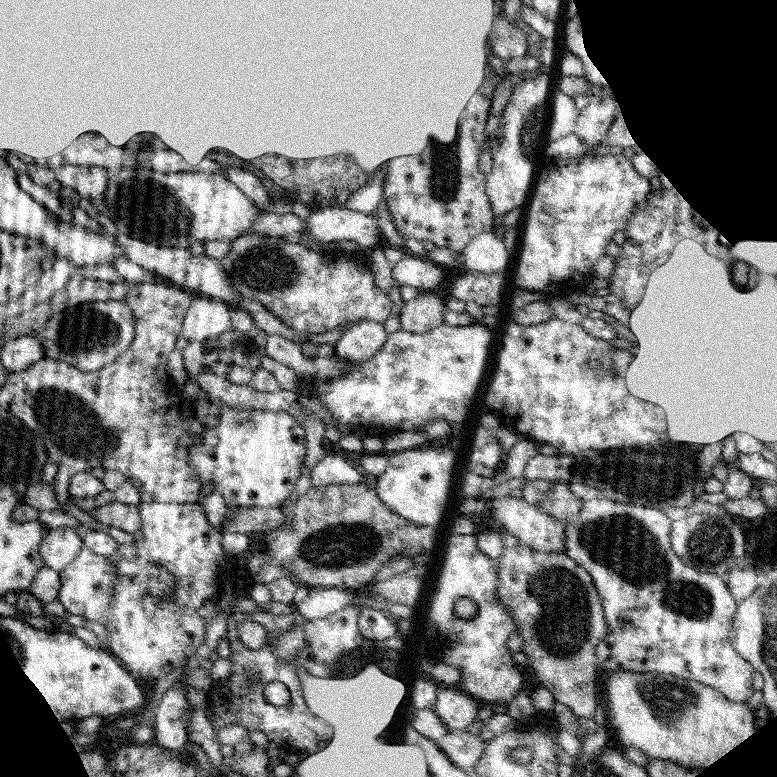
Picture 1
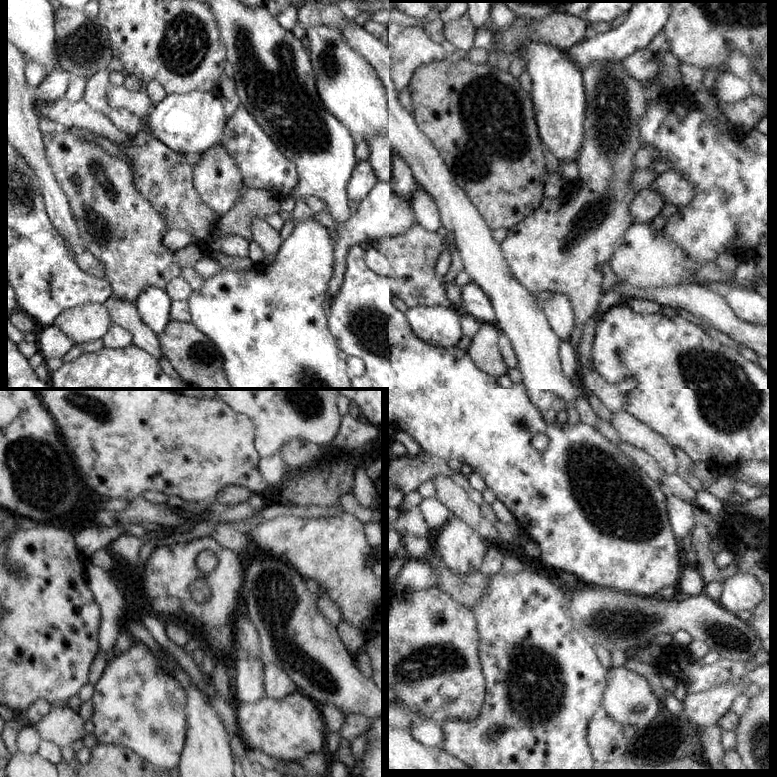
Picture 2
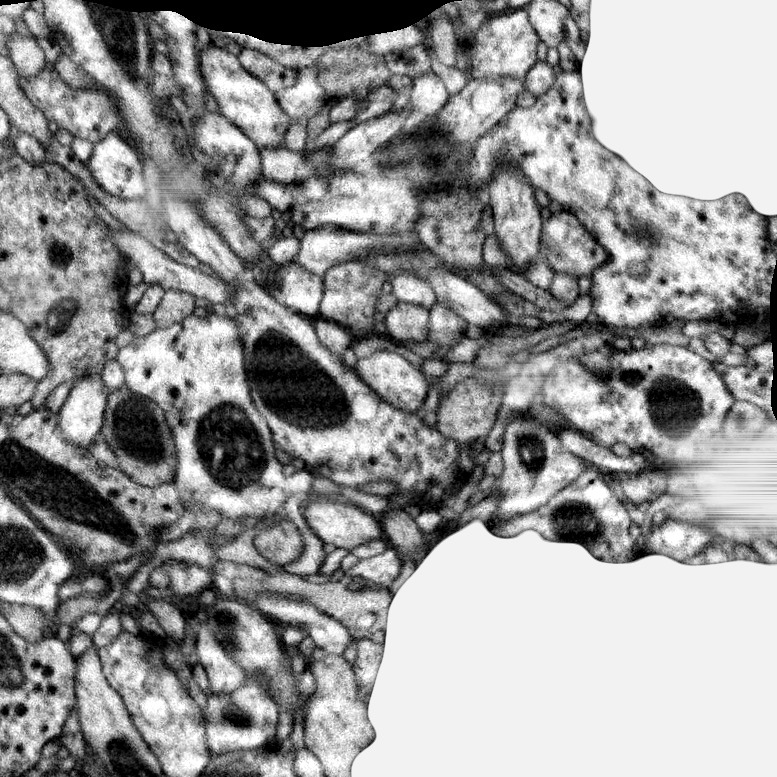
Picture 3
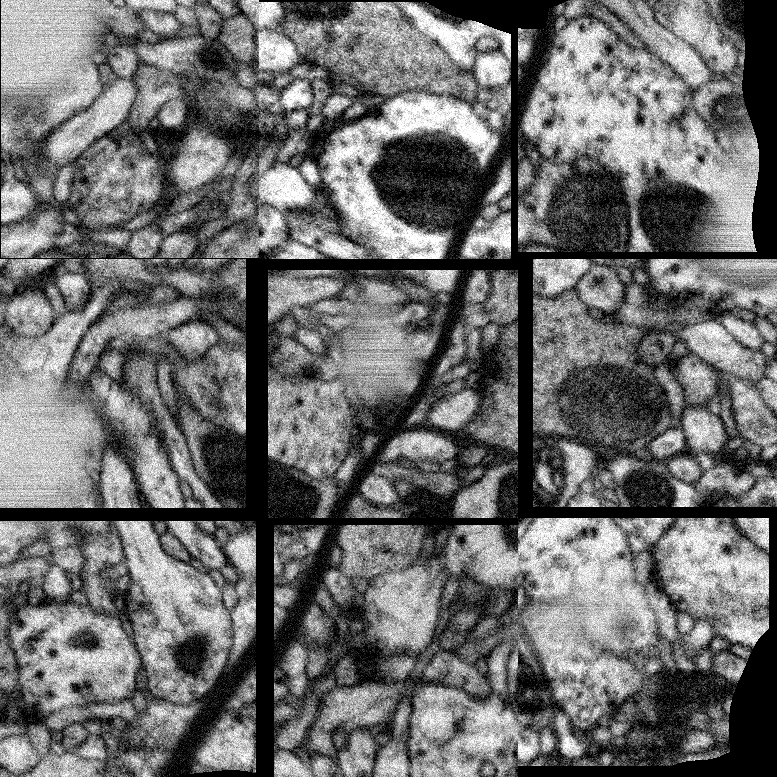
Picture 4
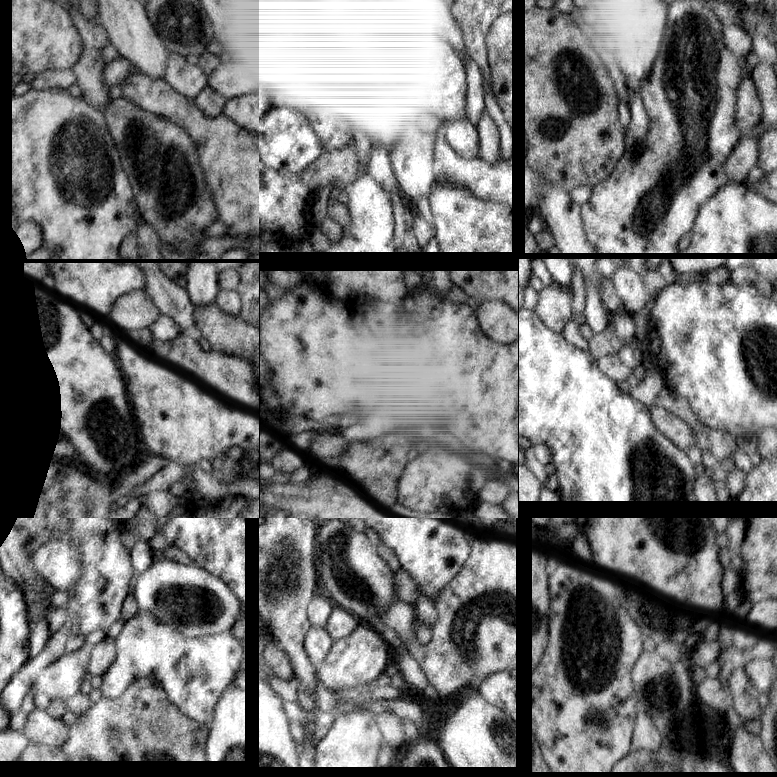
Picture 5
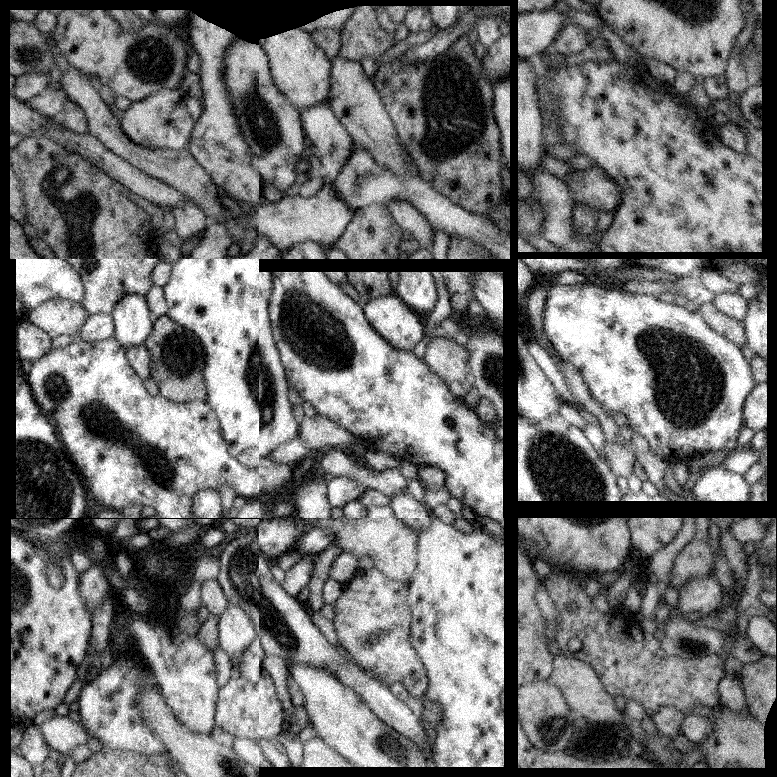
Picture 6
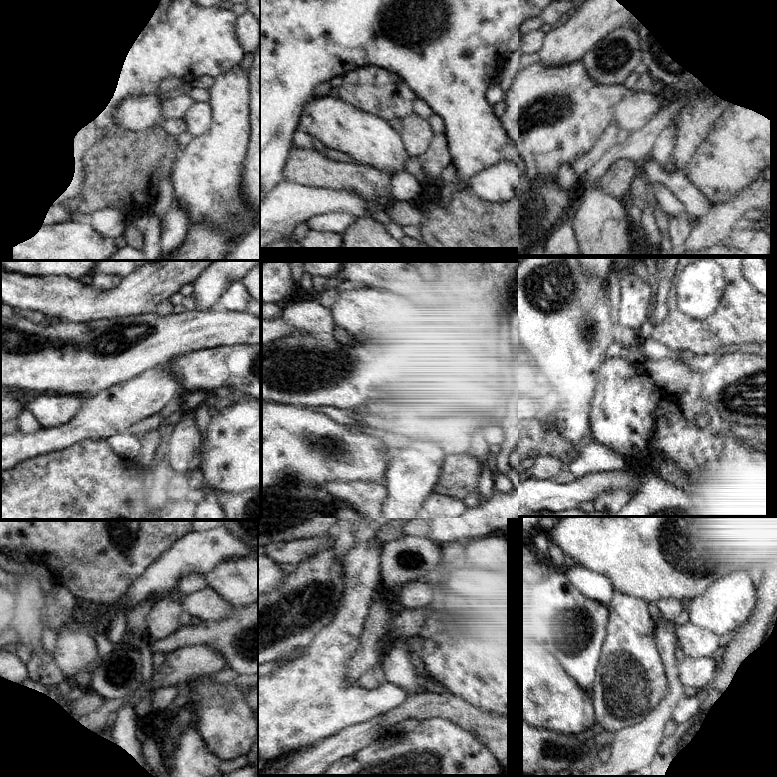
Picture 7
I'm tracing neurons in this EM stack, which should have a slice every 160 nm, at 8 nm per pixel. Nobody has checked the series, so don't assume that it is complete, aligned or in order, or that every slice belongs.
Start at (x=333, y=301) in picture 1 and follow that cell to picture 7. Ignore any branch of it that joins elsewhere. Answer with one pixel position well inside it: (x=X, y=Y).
(x=272, y=282)

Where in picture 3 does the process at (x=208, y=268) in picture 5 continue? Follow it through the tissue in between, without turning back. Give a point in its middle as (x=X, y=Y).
(x=82, y=413)

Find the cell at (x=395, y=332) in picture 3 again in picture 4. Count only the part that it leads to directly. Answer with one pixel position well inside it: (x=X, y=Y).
(x=415, y=182)

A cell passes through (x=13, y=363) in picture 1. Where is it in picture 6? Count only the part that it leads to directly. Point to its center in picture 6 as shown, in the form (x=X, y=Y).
(x=162, y=121)

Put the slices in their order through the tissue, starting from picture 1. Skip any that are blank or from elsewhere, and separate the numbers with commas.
1, 5, 2, 6, 3, 7, 4

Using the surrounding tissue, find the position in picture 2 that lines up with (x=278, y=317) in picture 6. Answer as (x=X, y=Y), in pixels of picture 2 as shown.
(x=334, y=316)

